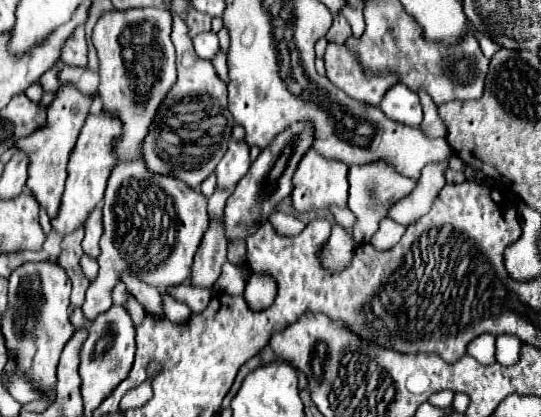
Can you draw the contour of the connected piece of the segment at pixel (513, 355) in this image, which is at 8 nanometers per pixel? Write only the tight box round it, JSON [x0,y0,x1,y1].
[496,335,522,365]

